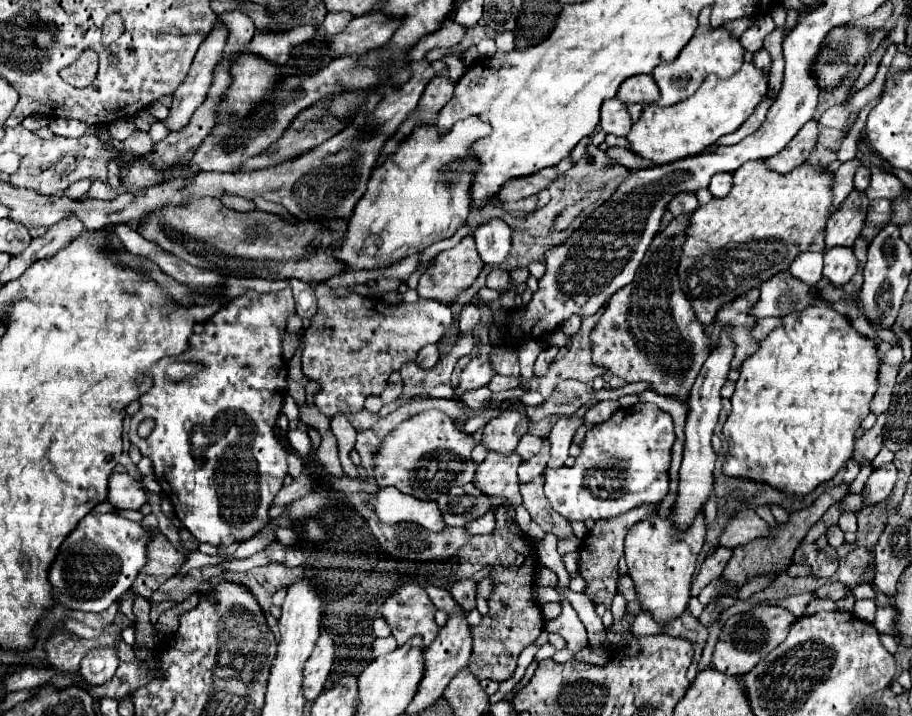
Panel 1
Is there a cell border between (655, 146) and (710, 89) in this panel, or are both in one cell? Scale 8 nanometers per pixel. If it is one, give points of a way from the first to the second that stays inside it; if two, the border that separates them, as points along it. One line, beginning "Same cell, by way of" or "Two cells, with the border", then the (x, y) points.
Same cell, by way of (687, 127)

